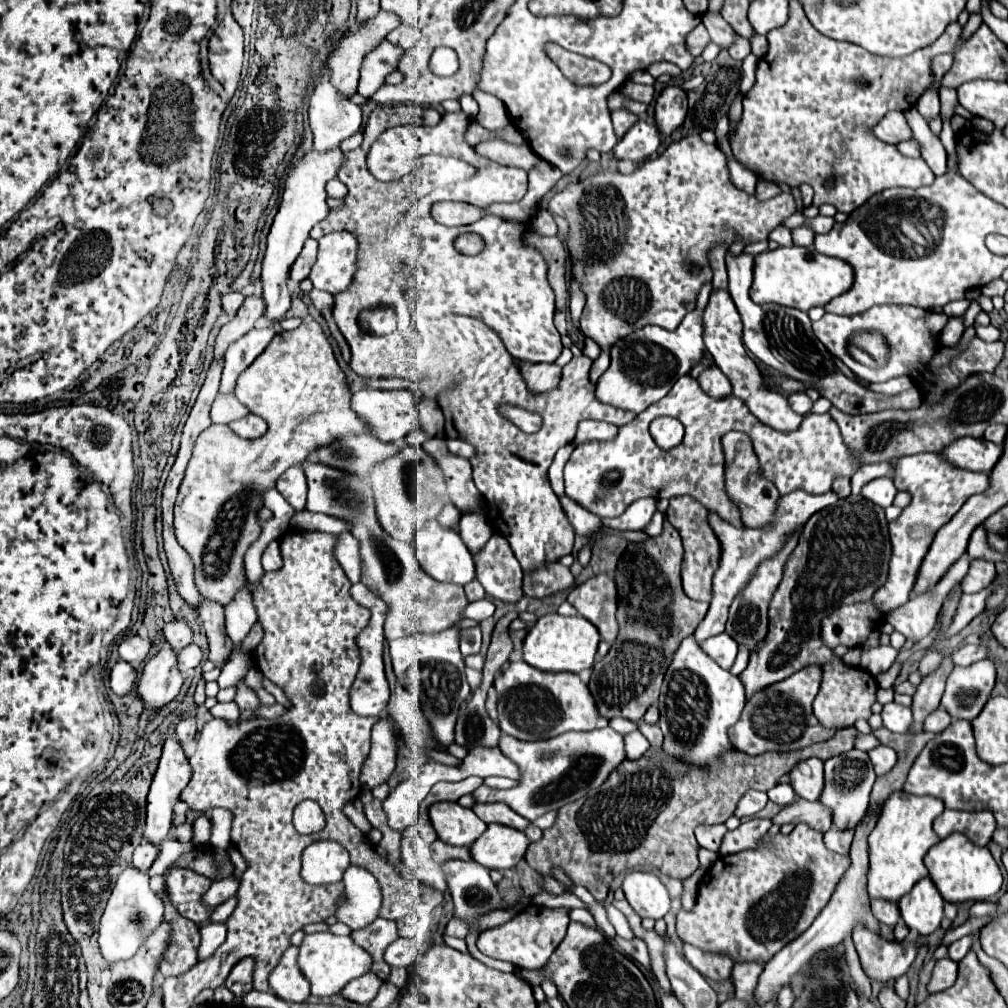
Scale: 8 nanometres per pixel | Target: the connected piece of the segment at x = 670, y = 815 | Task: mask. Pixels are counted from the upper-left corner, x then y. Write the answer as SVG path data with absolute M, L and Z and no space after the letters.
M851 726L851 728L837 732L827 742L813 744L813 746L807 746L807 748L801 748L795 752L765 752L759 756L749 756L739 750L729 750L727 754L723 754L719 758L717 764L713 764L709 768L689 766L687 762L681 762L681 758L669 758L669 754L665 754L661 748L651 748L645 752L645 756L641 756L637 760L625 758L625 762L621 762L621 766L617 766L617 770L613 770L613 774L609 774L609 778L605 780L605 786L601 786L601 790L591 790L589 794L585 794L585 798L579 798L577 802L571 802L571 804L559 808L553 826L543 830L543 838L529 846L529 850L525 852L525 860L529 862L529 866L533 870L537 870L543 876L549 876L549 870L553 866L563 868L567 872L567 876L577 886L585 886L595 896L597 902L603 902L607 898L609 884L613 882L615 872L621 874L621 870L629 870L635 866L649 864L671 878L685 880L699 868L699 858L697 858L699 844L693 834L693 830L699 824L725 822L729 816L733 816L737 800L749 788L767 792L769 788L773 788L777 784L777 780L781 776L789 774L789 770L799 760L807 760L811 756L817 756L819 760L829 760L833 756L849 752L853 748L855 734L857 734L857 730Z

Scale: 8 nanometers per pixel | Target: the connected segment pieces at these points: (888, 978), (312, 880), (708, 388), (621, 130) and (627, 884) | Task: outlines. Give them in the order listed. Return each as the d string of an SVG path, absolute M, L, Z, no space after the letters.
M861 926L853 932L853 944L857 948L861 968L875 982L893 982L895 978L903 976L911 962L919 952L919 938L907 938L901 942L903 954L895 954L895 942L887 942L869 930L861 930Z
M313 842L303 852L301 878L307 884L339 882L349 866L349 852L337 842Z
M715 364L709 366L697 380L699 380L703 392L709 394L711 398L731 396L731 382L729 382L729 378Z
M613 110L611 120L616 136L620 139L639 120L639 117L627 110Z
M629 872L621 888L627 902L641 918L659 920L669 912L669 894L651 872Z

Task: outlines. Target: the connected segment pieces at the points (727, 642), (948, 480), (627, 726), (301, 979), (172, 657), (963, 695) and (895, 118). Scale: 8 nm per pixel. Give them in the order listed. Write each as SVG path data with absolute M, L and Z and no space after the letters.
M721 632L701 642L701 650L707 652L723 670L731 670L737 656L737 642L727 632Z
M913 454L899 458L893 480L897 490L905 490L911 494L911 504L903 508L901 516L889 524L891 534L889 576L887 582L881 586L881 590L873 594L873 602L877 602L881 614L895 610L909 600L913 584L909 580L915 580L919 564L923 562L925 552L929 550L937 530L957 514L957 510L965 504L969 496L985 492L989 488L989 474L957 470L957 466L949 466L949 462L945 462L945 458L941 458L939 454Z
M611 718L611 720L609 720L609 726L611 726L613 730L617 730L617 732L621 732L621 734L631 732L631 730L637 728L635 722L629 722L629 720L625 720L625 718Z
M291 946L281 956L269 976L271 992L285 1002L305 1002L309 998L309 982L297 966L297 948Z
M165 644L143 668L137 682L137 698L145 710L159 710L177 698L183 676L177 670L177 654Z
M979 660L971 666L957 666L949 678L941 700L941 706L953 716L963 720L973 720L995 684L995 666L991 660Z
M889 112L887 118L883 118L877 126L873 126L873 136L889 144L899 144L903 140L911 140L913 132L903 114Z

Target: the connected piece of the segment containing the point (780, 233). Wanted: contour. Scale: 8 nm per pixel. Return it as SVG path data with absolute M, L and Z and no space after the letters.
M777 226L771 230L769 234L769 240L775 240L779 246L791 246L793 240L791 240L791 230L787 226Z

